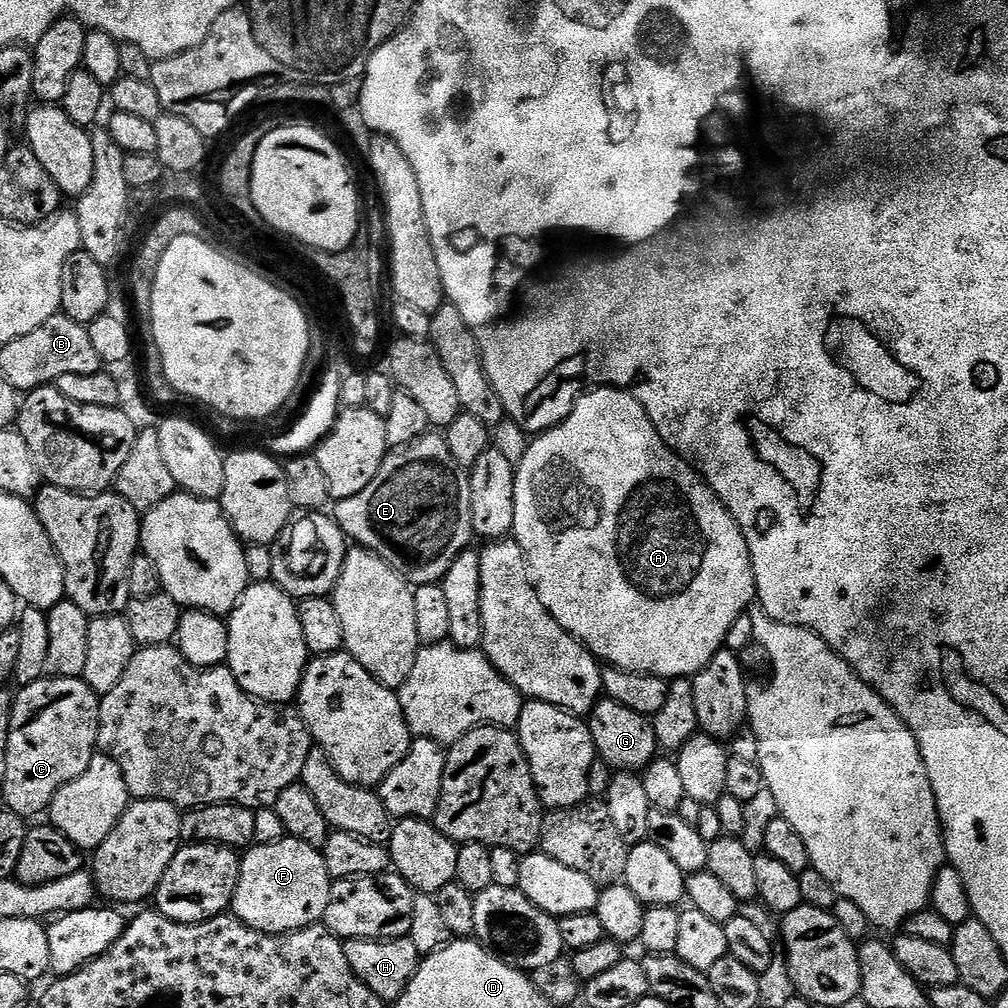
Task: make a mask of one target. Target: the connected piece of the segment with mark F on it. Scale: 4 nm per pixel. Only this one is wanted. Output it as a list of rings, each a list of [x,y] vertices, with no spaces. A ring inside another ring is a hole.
[[[289,835],[282,842],[256,844],[243,853],[230,912],[247,928],[259,932],[275,936],[297,932],[323,921],[332,882],[321,849]]]

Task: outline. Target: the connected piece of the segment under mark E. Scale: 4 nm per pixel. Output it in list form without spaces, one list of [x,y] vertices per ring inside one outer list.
[[[436,430],[420,436],[405,448],[389,451],[384,465],[374,474],[374,482],[370,482],[366,490],[354,494],[354,498],[335,501],[330,515],[353,545],[382,558],[412,586],[441,583],[446,570],[450,570],[450,562],[474,540],[467,475],[460,464],[454,462],[443,435]]]

